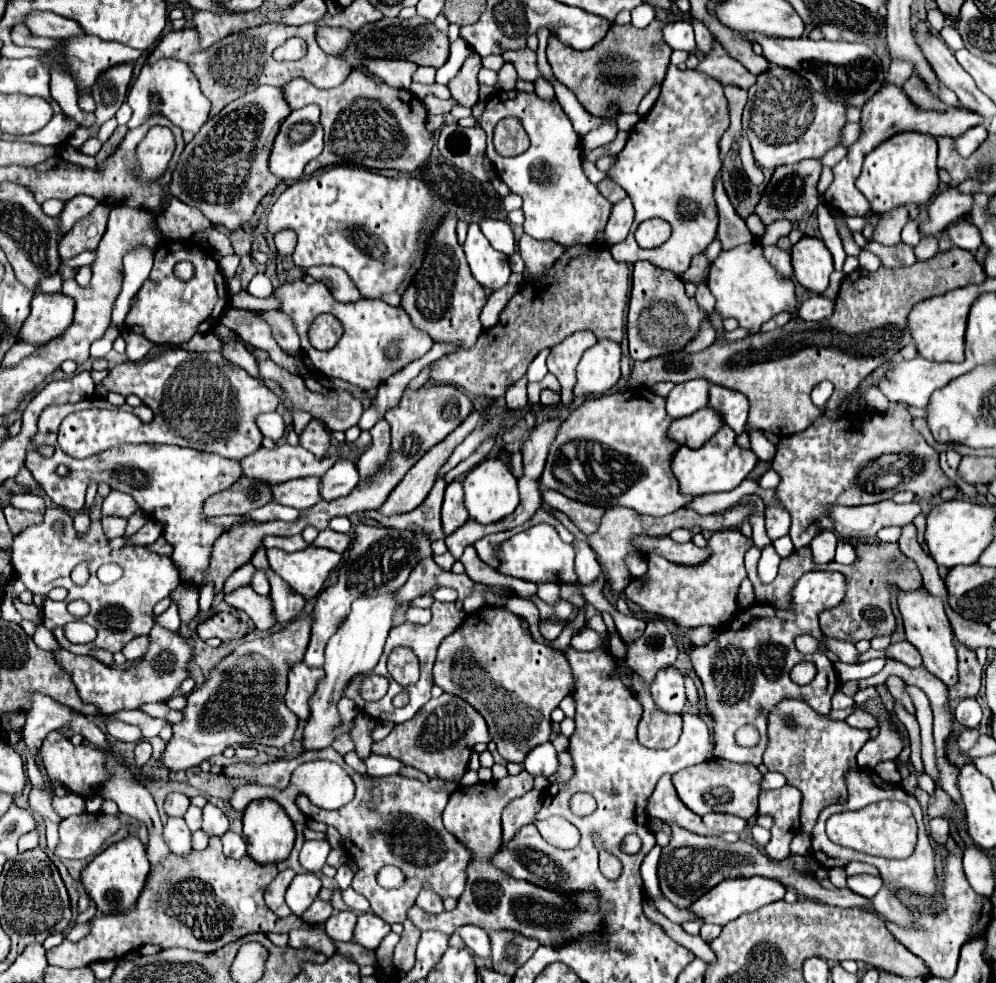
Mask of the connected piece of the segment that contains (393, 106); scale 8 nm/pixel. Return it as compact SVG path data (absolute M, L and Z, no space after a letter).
M355 68L343 84L331 90L319 90L303 78L295 78L283 86L283 98L291 110L307 104L317 104L321 108L325 150L319 158L307 164L305 174L309 176L315 170L335 164L357 164L371 170L393 168L401 172L413 172L431 154L433 136L425 128L427 110L423 102L407 90L397 90L377 82L359 68Z

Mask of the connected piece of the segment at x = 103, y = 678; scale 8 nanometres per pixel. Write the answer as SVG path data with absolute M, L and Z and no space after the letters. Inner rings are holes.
M155 624L155 628L151 630L149 636L151 636L151 646L149 646L147 654L131 670L111 668L111 666L105 666L103 662L99 662L97 658L77 656L67 650L53 652L53 658L71 676L71 680L79 692L79 698L85 704L93 704L95 708L99 708L101 714L113 714L119 710L137 710L145 702L167 700L179 688L179 684L185 678L189 678L187 666L193 658L193 648L179 632L169 632Z

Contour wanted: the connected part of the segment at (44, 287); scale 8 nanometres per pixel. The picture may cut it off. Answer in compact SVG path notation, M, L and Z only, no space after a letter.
M55 274L51 278L45 278L39 286L39 292L47 292L47 294L55 294L55 292L61 292L61 276Z

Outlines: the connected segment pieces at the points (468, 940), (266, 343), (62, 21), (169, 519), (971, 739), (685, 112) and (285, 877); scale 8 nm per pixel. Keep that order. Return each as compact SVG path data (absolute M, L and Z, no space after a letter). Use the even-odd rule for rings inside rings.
M463 926L459 928L459 936L463 938L465 946L479 958L487 960L491 956L491 942L485 930L477 928L477 926Z
M229 306L225 310L225 314L221 316L221 324L227 326L229 330L233 330L235 334L239 334L241 340L247 342L247 344L251 344L253 348L259 348L259 350L269 352L270 358L273 358L279 366L283 366L289 372L297 374L294 357L287 356L277 346L277 342L273 340L273 334L271 334L271 326L261 318L259 312L241 310L241 308Z
M31 12L27 16L25 26L35 36L47 36L47 38L67 38L67 36L79 36L83 30L79 30L79 24L75 20L55 16L51 12Z
M87 398L77 404L57 404L47 406L37 422L37 436L31 440L31 448L27 450L25 466L37 480L37 484L43 488L43 492L55 502L55 506L65 508L67 512L79 512L85 502L85 490L91 482L95 484L109 484L111 490L119 490L125 494L131 494L133 500L137 500L139 508L147 512L147 516L159 520L163 524L163 536L173 544L173 560L183 564L183 582L195 584L203 578L203 572L209 562L211 546L213 542L223 534L225 528L205 524L205 516L201 512L203 500L209 498L215 492L221 492L235 484L241 476L241 466L235 460L225 460L223 456L199 452L193 448L179 448L179 446L163 446L163 444L119 444L115 448L109 448L107 452L99 452L95 456L87 456L83 460L75 460L67 456L59 444L57 444L57 432L59 424L63 422L63 416L85 410L85 408L113 408L105 398ZM41 444L55 446L53 456L45 458L39 454ZM59 464L69 466L71 476L59 478L55 474L55 468Z
M963 730L961 734L959 734L959 738L957 738L957 746L959 746L959 750L963 750L963 748L971 748L971 746L975 746L975 742L977 742L977 738L979 738L979 730Z
M669 66L655 106L635 124L625 148L607 170L607 176L627 192L635 206L635 222L629 236L609 246L617 262L633 264L637 260L647 260L657 268L681 276L689 268L691 258L715 240L717 206L713 182L721 170L719 140L727 128L729 106L723 86L699 70ZM649 218L663 218L673 226L673 236L653 250L641 248L633 238L637 226Z
M291 868L277 874L277 878L265 890L265 902L277 916L291 916L289 906L285 904L285 890L289 888L295 872Z

